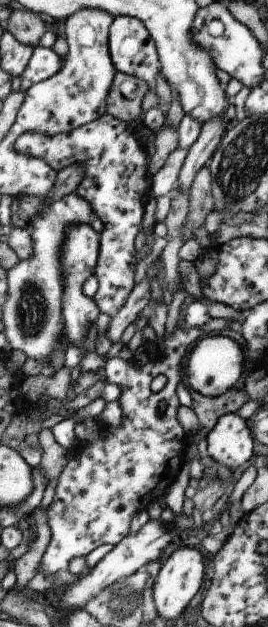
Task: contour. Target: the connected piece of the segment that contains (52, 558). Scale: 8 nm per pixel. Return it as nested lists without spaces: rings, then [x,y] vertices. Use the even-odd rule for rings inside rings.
[[[178,324],[172,334],[164,337],[165,350],[162,351],[163,357],[159,361],[148,361],[144,366],[136,366],[133,361],[122,360],[119,356],[107,360],[103,369],[106,381],[121,389],[121,397],[118,399],[123,412],[121,424],[118,428],[105,427],[105,432],[108,432],[107,439],[87,443],[77,455],[70,457],[70,464],[59,477],[53,501],[48,507],[47,516],[52,540],[44,554],[42,566],[39,566],[39,572],[44,575],[56,574],[60,570],[69,569],[74,558],[90,554],[90,551],[99,545],[109,544],[115,547],[128,536],[134,516],[168,493],[169,486],[174,482],[174,474],[180,472],[182,464],[186,461],[186,450],[190,446],[190,436],[193,435],[186,432],[178,420],[178,384],[182,380],[180,364],[182,360],[186,360],[192,346],[196,346],[205,335],[207,334],[199,327],[182,328],[182,324]],[[158,374],[164,375],[167,383],[159,392],[154,392],[152,380]],[[162,402],[167,405],[165,410],[160,410]]]

